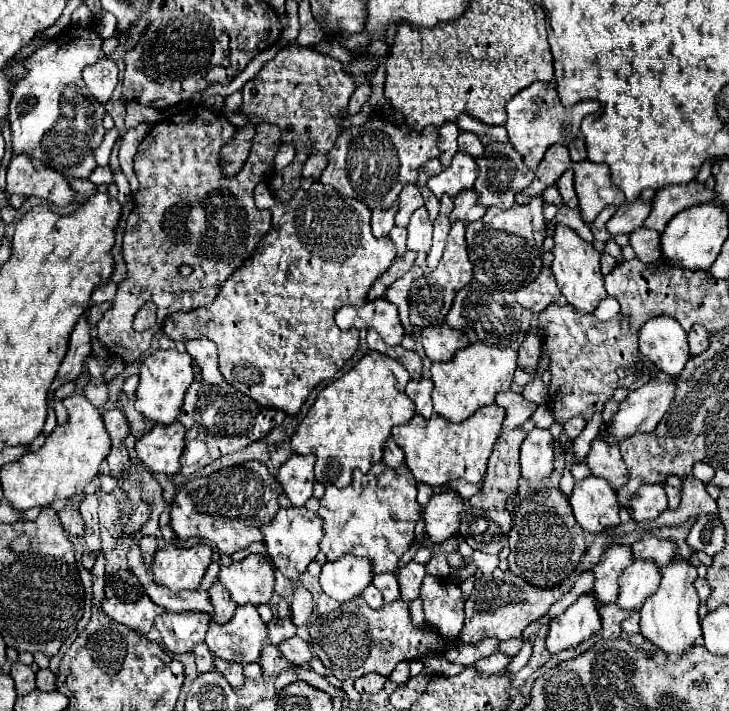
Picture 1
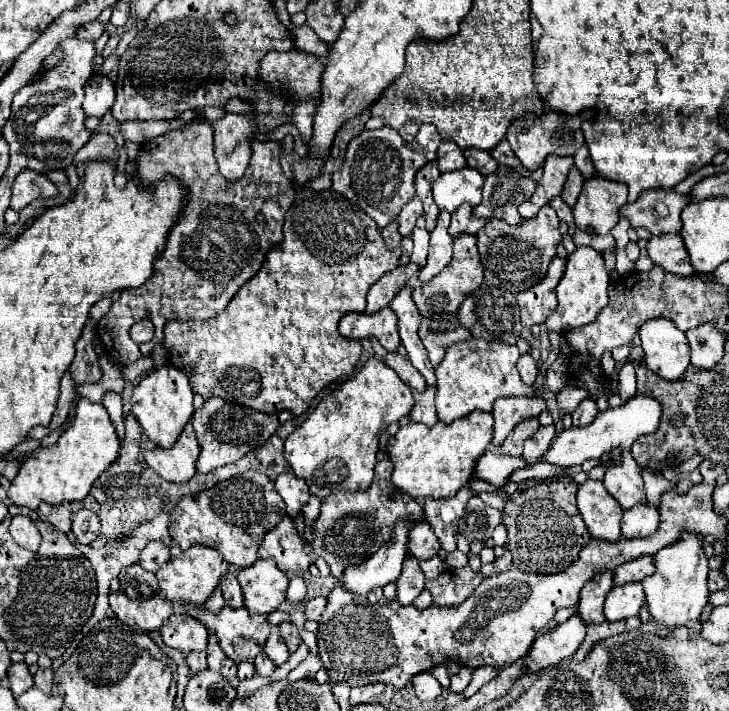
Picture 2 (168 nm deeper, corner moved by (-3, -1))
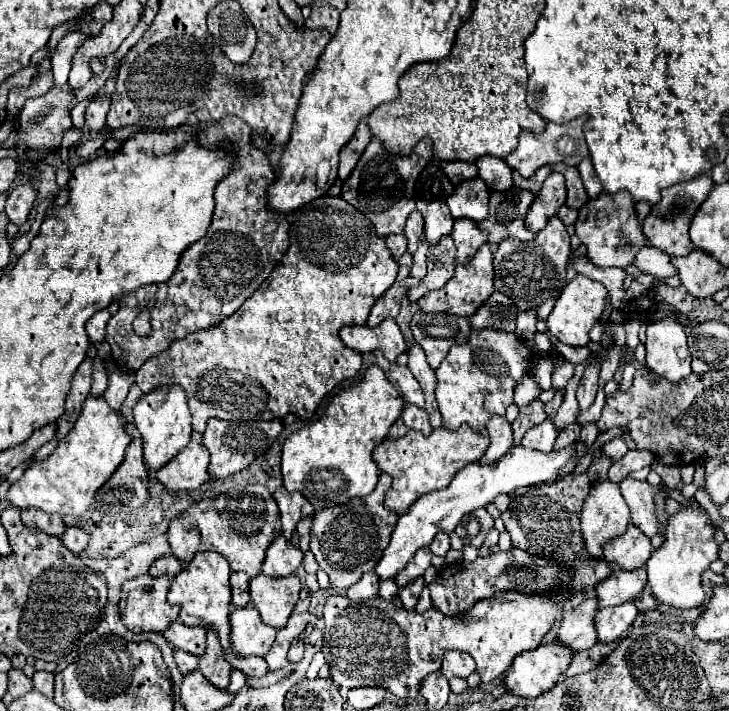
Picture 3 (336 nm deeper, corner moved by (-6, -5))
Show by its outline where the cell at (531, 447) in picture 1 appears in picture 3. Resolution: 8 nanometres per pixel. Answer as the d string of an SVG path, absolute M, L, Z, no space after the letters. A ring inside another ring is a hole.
M546 419L544 423L532 427L532 429L522 437L522 445L528 447L528 449L536 449L536 451L548 453L548 451L552 451L552 445L554 445L556 437L558 437L558 433L556 433L552 421Z

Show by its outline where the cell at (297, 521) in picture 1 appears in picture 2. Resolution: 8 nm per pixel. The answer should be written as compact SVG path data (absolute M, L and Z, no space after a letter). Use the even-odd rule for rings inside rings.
M285 515L277 527L265 533L259 547L259 557L271 557L277 567L309 567L313 563L311 545L299 535L289 515Z

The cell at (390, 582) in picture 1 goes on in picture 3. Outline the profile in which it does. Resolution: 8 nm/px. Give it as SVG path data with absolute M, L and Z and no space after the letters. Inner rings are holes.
M384 579L384 581L380 581L380 589L378 589L378 597L382 597L382 599L392 599L394 595L398 593L398 587L396 587L396 583L392 581L392 579Z

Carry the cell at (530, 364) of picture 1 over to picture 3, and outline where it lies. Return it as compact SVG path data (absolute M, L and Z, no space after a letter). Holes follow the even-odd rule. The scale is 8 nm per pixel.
M528 373L528 375L516 385L516 389L514 389L514 405L524 407L524 405L528 405L532 399L536 399L540 393L542 393L542 389L538 387L534 375Z

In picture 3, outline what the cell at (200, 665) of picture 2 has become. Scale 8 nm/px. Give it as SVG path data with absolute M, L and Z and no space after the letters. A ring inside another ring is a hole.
M174 649L174 661L176 661L180 673L184 673L184 675L186 675L188 671L194 671L194 669L198 667L198 657L188 655L188 653L180 651L180 649Z

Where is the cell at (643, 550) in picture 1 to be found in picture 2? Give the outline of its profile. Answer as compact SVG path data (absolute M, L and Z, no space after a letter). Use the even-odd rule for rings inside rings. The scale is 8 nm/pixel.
M641 555L633 561L623 563L621 567L615 569L615 585L623 585L629 581L641 581L647 575L653 575L655 565L653 565L653 557L651 555Z

